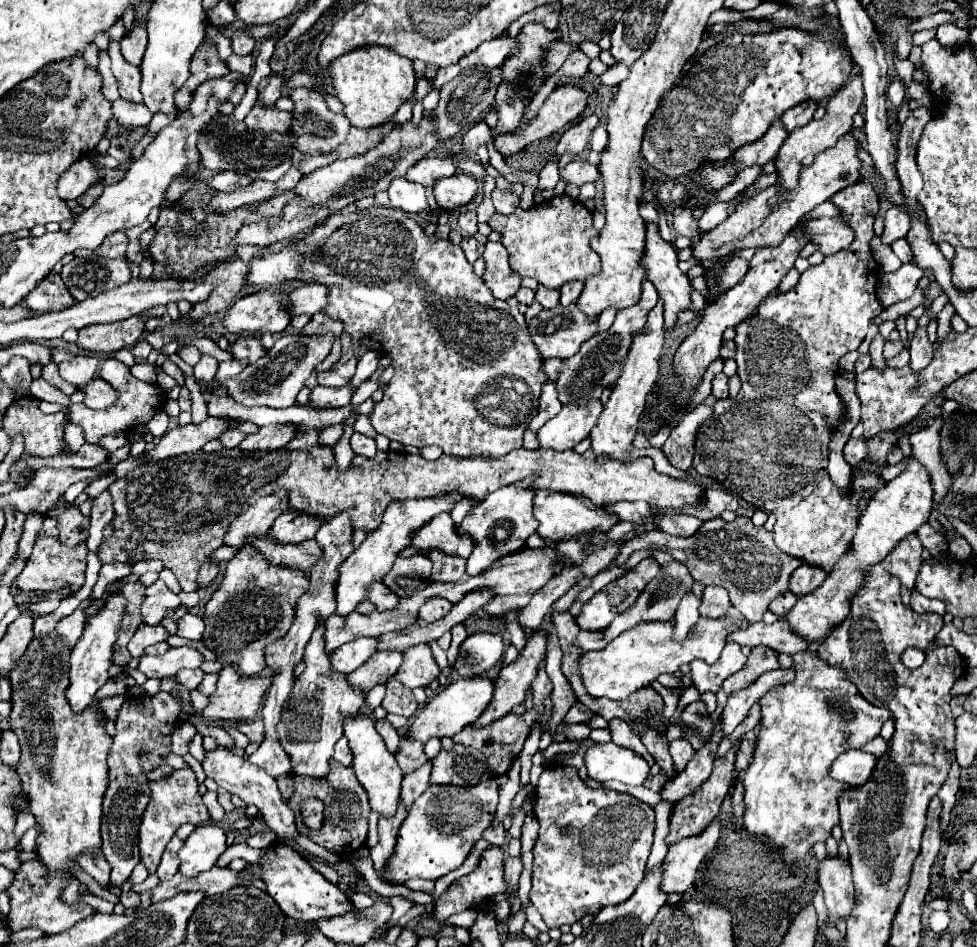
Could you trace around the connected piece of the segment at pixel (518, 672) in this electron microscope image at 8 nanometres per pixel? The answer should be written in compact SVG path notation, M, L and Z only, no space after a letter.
M540 631L532 635L532 639L528 639L524 651L512 665L500 669L494 699L488 705L486 713L480 715L480 719L474 725L476 727L488 725L510 713L514 705L520 705L524 701L526 689L532 687L532 681L536 679L536 669L544 657L546 657L546 633Z

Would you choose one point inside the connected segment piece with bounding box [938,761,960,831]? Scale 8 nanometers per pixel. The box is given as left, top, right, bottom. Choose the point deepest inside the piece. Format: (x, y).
(948, 792)

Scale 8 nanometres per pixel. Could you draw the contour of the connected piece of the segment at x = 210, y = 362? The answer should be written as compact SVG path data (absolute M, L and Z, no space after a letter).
M202 355L200 361L194 365L194 379L198 383L208 383L216 377L216 371L218 371L218 361L210 355Z

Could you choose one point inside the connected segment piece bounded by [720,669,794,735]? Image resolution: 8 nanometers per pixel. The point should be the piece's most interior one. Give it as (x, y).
(739, 703)

